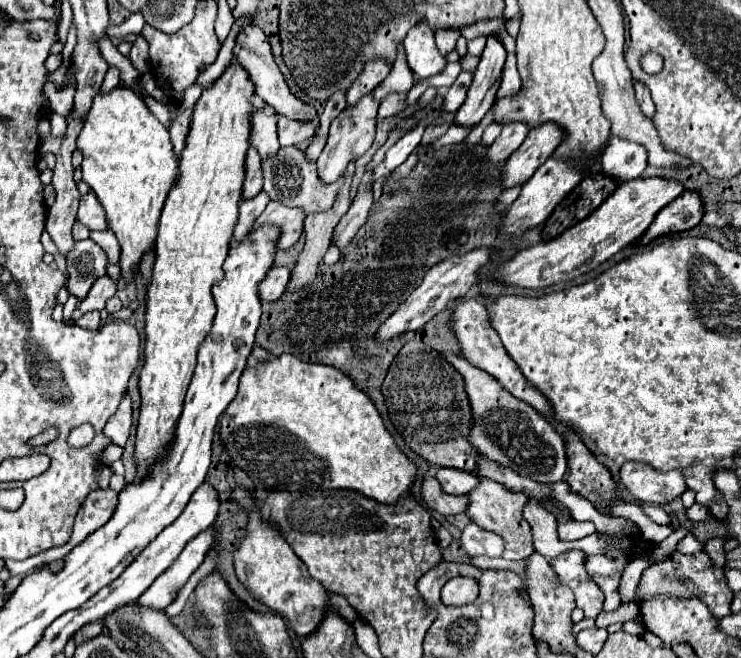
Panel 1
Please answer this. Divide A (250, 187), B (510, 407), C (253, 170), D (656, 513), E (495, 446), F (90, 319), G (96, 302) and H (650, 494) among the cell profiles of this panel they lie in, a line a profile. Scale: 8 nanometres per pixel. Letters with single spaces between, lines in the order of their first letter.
A C
B E
D
F
G
H

